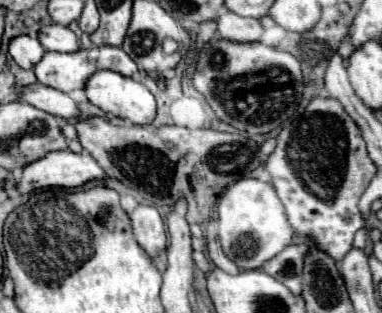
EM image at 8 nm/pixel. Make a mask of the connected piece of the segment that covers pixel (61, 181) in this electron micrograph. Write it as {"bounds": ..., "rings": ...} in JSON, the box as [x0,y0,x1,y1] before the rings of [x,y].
{"bounds":[17,151,105,193],"rings":[[[53,151],[43,159],[23,169],[21,181],[17,183],[19,193],[31,193],[45,187],[73,189],[93,179],[105,179],[105,169],[89,153]]]}

